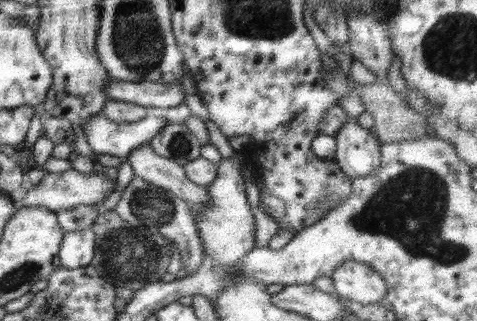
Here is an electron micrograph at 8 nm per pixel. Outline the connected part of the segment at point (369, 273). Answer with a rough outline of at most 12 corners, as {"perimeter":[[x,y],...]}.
{"perimeter":[[346,260],[332,273],[334,292],[380,303],[386,283],[370,265]]}

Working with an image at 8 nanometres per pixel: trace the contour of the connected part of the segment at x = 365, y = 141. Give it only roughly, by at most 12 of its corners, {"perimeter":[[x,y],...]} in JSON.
{"perimeter":[[349,119],[335,135],[334,157],[350,178],[380,166],[381,143]]}

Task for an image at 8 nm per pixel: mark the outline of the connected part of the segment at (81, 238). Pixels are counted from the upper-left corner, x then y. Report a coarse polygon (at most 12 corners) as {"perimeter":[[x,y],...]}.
{"perimeter":[[91,228],[65,232],[59,266],[90,265],[95,248]]}

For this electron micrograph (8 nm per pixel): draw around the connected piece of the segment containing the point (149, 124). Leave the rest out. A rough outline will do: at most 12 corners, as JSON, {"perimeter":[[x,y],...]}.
{"perimeter":[[96,114],[82,129],[97,154],[126,157],[149,144],[165,116],[114,122]]}

